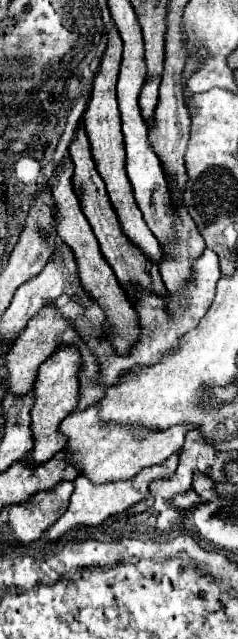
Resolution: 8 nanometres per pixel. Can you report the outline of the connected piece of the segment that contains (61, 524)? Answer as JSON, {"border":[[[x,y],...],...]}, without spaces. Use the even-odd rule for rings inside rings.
{"border":[[[172,454],[164,464],[160,466],[148,466],[144,468],[138,476],[130,478],[130,480],[124,480],[124,482],[110,482],[110,484],[104,484],[104,486],[94,486],[90,484],[88,478],[84,476],[78,476],[74,480],[74,492],[72,492],[72,498],[70,498],[70,506],[68,510],[64,512],[64,516],[54,522],[44,534],[46,534],[46,540],[48,542],[56,542],[58,538],[62,538],[66,532],[74,530],[74,528],[80,528],[80,526],[98,526],[102,524],[104,520],[108,520],[110,516],[114,514],[120,514],[124,512],[126,508],[130,508],[132,504],[148,498],[148,484],[150,480],[154,478],[166,478],[166,476],[172,476],[176,472],[176,466],[178,466],[178,454]]]}

